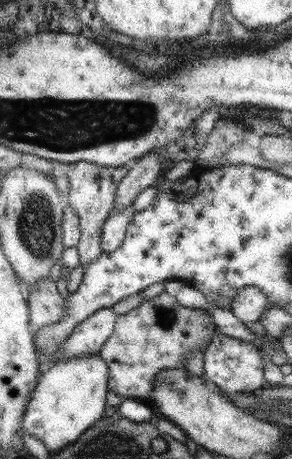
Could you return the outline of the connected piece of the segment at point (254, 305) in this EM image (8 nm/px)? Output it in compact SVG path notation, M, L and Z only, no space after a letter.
M241 287L235 297L232 298L234 315L245 325L257 328L258 318L263 314L268 303L268 296L257 287Z

